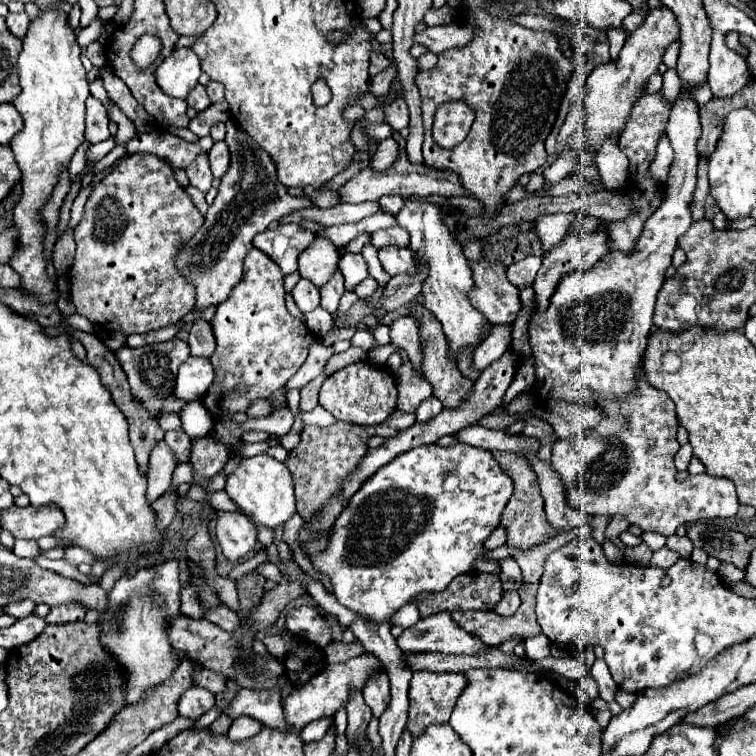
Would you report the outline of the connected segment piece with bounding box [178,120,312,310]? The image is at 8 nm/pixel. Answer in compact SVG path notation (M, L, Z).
M234 120L226 122L226 144L230 148L230 166L222 176L218 196L208 208L206 220L196 236L184 246L178 256L178 270L196 286L196 310L224 302L236 282L242 278L242 262L252 248L252 238L268 228L270 222L294 212L296 208L312 206L308 196L294 198L276 178L276 166L252 136Z

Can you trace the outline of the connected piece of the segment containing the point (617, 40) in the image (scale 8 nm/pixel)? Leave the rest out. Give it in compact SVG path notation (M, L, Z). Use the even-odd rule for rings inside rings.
M612 28L612 34L608 34L608 42L610 42L610 60L616 62L618 60L618 54L624 46L624 40L626 40L626 32L620 30L616 32L616 28Z

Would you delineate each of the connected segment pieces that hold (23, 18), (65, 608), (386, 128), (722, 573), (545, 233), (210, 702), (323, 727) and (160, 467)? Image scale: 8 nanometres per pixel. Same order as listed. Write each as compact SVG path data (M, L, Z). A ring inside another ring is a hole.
M18 12L18 14L8 14L6 16L6 24L8 24L8 30L18 36L18 38L24 38L26 36L26 30L28 30L28 14L26 12Z
M66 602L60 606L52 606L44 620L46 624L70 624L84 620L84 614L86 614L86 606L82 602Z
M388 122L368 124L366 128L368 128L368 134L370 134L370 136L374 136L378 142L380 142L380 140L384 140L384 138L388 138L388 136L392 136L392 128L390 128L390 124L388 124Z
M720 564L720 568L718 568L718 576L724 580L724 582L728 582L728 584L734 584L734 582L740 582L742 578L744 578L744 572L740 570L740 568L736 568L736 566L732 566L732 564Z
M542 214L536 220L536 232L542 242L542 252L548 254L578 220L576 214Z
M192 686L180 696L178 714L184 718L190 718L190 720L198 720L212 706L214 706L214 694L200 686Z
M322 718L313 721L304 727L300 737L304 740L304 743L321 740L332 726L334 726L334 720L332 718Z
M160 440L150 452L150 466L148 466L148 500L150 504L162 496L170 488L172 472L176 468L176 458L168 444Z

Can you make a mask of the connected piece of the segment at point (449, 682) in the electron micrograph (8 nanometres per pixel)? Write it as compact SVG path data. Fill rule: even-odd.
M414 672L406 726L412 736L420 734L428 724L446 724L464 686L466 678L462 674Z

